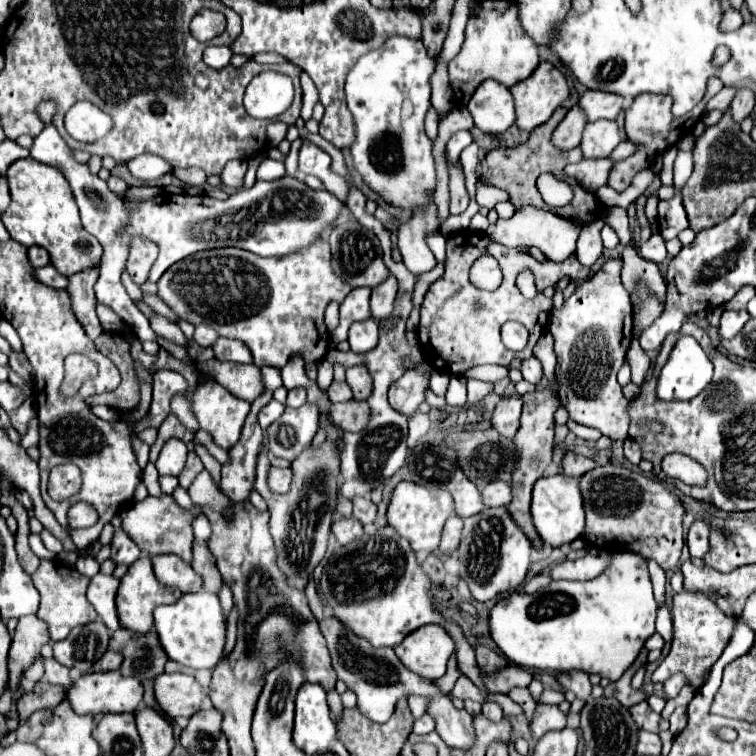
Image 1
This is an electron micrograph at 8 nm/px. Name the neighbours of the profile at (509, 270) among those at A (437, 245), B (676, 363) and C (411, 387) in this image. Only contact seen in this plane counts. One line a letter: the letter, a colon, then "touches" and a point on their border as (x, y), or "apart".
A: touches (444, 250)
B: apart
C: touches (429, 363)

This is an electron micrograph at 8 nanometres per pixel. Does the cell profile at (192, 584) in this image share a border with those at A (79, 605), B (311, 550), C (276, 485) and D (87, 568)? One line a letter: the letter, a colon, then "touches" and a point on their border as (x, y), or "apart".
A: apart
B: apart
C: apart
D: apart

